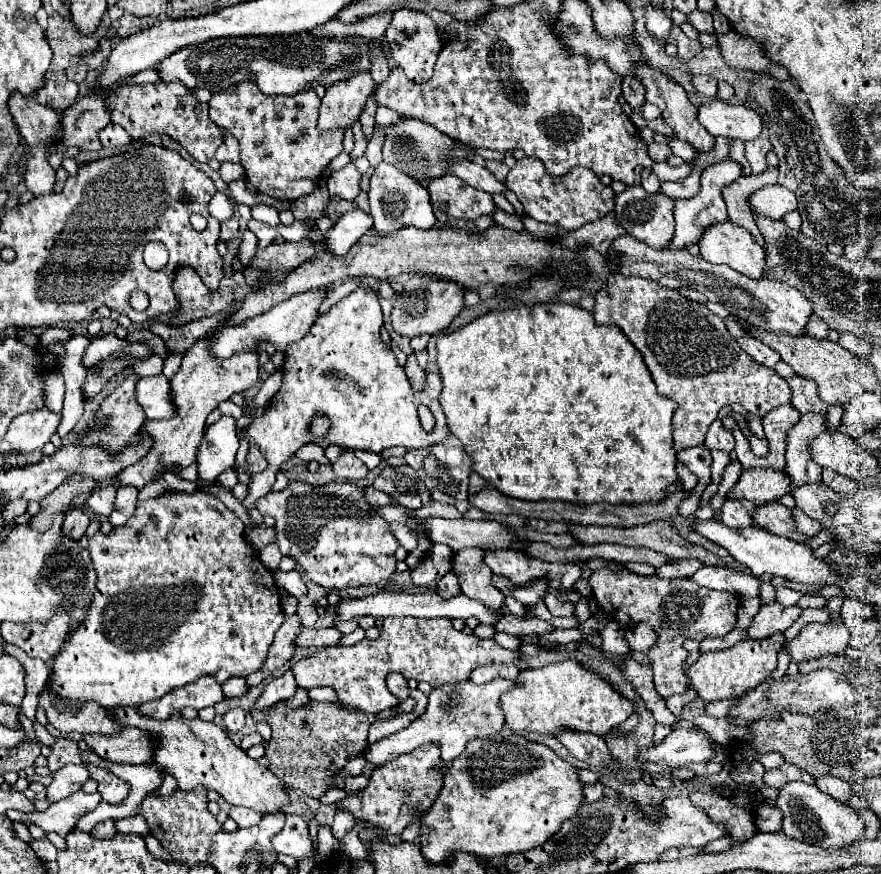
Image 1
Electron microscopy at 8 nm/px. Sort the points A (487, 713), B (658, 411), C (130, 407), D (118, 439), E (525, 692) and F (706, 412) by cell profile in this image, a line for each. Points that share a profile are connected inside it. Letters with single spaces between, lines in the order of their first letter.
A
B
C D
E
F

